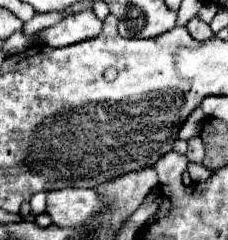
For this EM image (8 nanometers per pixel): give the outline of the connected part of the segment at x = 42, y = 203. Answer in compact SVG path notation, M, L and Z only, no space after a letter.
M46 192L34 194L34 198L30 200L30 208L32 208L32 214L34 214L34 216L44 214L44 208L46 208Z

